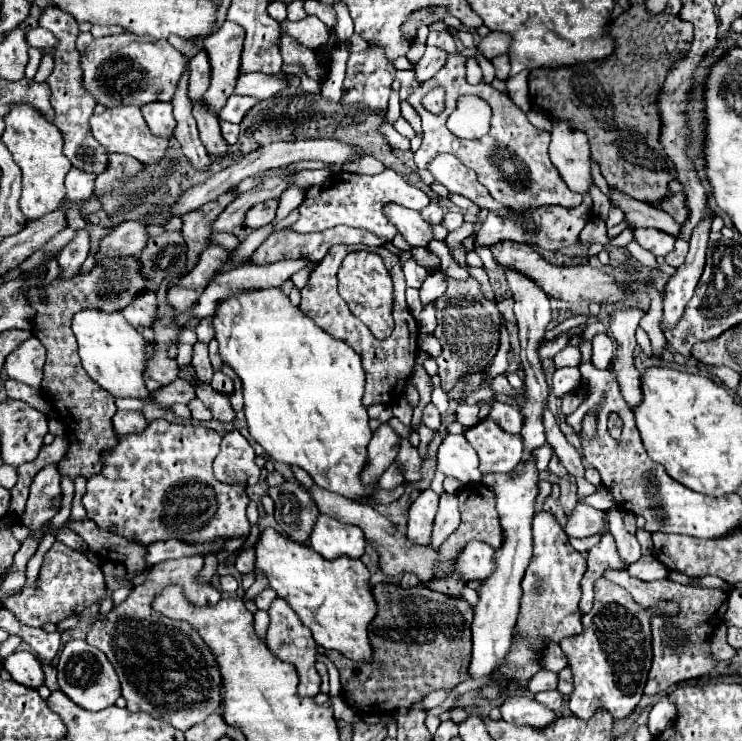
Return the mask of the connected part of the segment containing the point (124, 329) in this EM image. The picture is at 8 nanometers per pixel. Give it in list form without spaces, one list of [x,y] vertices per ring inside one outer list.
[[[84,308],[72,318],[72,332],[78,340],[82,366],[88,376],[96,380],[112,396],[130,396],[130,398],[148,398],[144,384],[144,344],[146,338],[136,332],[120,312],[104,312],[100,308]]]

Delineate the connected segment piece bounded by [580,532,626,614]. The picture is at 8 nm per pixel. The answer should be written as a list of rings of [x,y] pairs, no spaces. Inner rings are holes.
[[[606,532],[602,540],[588,552],[588,570],[581,580],[580,612],[582,614],[588,614],[592,609],[595,581],[602,577],[606,570],[624,570],[624,568],[626,564],[616,550],[614,536]]]

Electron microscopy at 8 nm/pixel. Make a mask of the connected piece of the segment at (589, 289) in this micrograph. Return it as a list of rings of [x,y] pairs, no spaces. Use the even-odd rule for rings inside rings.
[[[502,240],[498,244],[494,244],[492,248],[492,254],[496,258],[498,264],[506,266],[506,268],[514,268],[514,270],[520,270],[522,274],[528,274],[532,280],[536,280],[542,290],[548,294],[548,296],[554,296],[554,298],[560,298],[560,300],[566,300],[570,304],[574,302],[582,302],[582,300],[588,300],[588,302],[616,302],[622,298],[622,286],[614,282],[614,278],[610,278],[608,274],[600,272],[598,268],[592,268],[588,264],[584,266],[552,266],[548,264],[536,250],[534,246],[530,244],[520,244],[520,242],[514,242],[514,240]]]

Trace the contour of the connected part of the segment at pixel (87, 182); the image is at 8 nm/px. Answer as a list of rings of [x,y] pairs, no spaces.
[[[72,168],[66,174],[66,192],[68,192],[66,194],[68,200],[76,204],[86,202],[94,194],[94,174],[86,174],[82,170]]]

